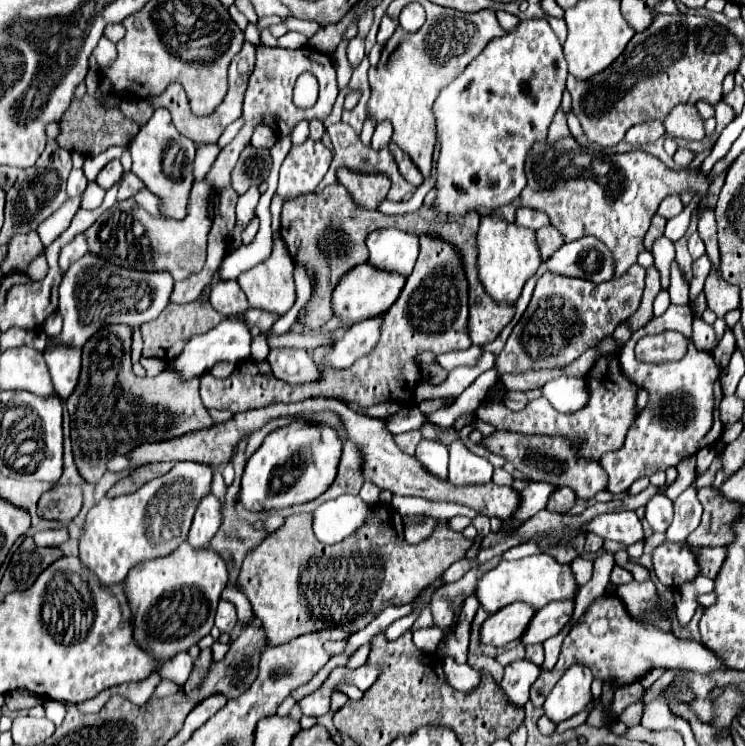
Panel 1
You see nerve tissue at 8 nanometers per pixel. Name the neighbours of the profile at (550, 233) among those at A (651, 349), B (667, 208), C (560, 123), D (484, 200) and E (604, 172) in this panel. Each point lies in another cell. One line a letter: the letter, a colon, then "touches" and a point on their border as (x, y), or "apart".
A: apart
B: apart
C: apart
D: apart
E: touches (559, 232)

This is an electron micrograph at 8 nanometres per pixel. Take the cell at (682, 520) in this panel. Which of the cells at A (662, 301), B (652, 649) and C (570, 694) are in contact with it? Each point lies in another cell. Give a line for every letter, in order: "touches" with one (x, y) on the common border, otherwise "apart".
A: apart
B: apart
C: apart

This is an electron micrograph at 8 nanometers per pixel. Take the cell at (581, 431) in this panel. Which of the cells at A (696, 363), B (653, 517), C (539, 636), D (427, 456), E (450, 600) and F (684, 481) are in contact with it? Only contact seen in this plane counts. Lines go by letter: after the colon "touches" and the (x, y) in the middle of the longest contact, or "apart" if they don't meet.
A: touches (624, 439)
B: apart
C: apart
D: apart
E: apart
F: apart

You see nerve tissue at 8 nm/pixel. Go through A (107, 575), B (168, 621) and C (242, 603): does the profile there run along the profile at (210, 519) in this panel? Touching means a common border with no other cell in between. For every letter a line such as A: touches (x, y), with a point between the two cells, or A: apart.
A: touches (193, 515)
B: touches (195, 547)
C: apart

